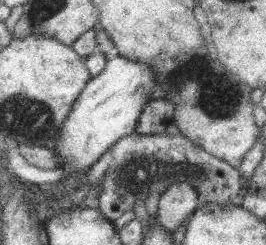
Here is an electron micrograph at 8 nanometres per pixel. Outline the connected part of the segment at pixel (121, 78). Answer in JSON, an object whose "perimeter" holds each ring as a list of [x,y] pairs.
{"perimeter":[[[119,56],[109,59],[106,70],[89,82],[82,96],[74,104],[73,112],[70,112],[64,128],[60,130],[60,136],[56,138],[54,149],[64,159],[62,168],[68,177],[72,172],[78,174],[81,170],[87,170],[96,164],[106,152],[138,130],[140,116],[144,114],[146,106],[154,100],[154,90],[158,88],[156,71],[152,65],[146,65],[142,61],[134,61],[128,57]]]}

